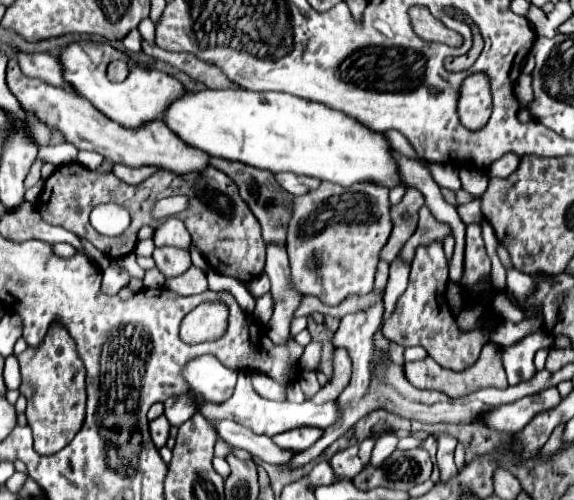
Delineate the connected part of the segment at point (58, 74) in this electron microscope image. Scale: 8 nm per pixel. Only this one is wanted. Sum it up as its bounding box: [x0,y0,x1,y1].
[18,52,78,94]

